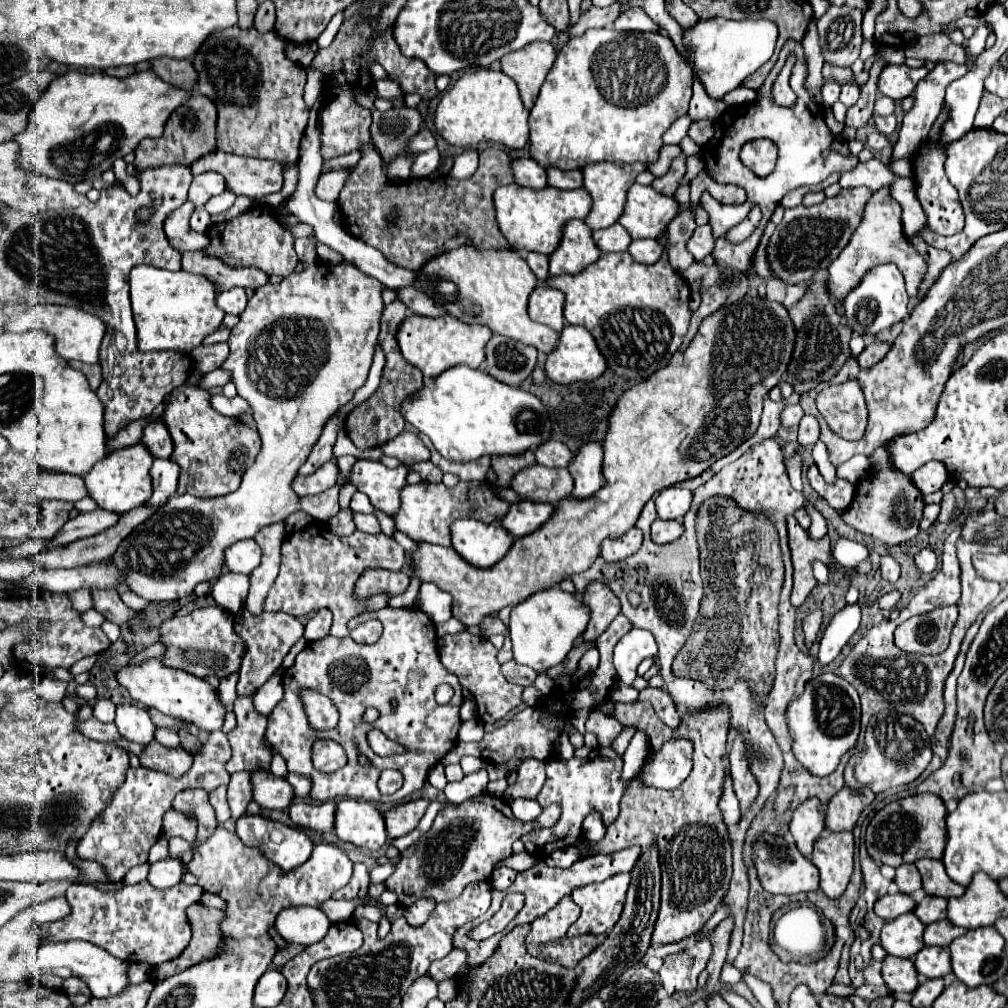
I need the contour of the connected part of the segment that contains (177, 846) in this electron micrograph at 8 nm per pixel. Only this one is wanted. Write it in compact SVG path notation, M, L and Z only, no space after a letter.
M171 838L169 840L169 853L168 856L180 858L186 850L191 849L191 844L182 838Z

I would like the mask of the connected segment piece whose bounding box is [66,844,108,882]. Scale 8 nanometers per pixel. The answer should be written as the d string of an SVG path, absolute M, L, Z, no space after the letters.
M68 844L66 848L66 856L80 868L80 880L82 882L108 882L104 870L100 864L96 862L86 862L86 860L80 860L76 856L76 850L74 850L74 844Z

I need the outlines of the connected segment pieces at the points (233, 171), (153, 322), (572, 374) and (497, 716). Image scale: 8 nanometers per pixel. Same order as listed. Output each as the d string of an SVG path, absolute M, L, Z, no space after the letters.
M214 150L212 154L206 154L204 158L198 158L192 166L192 176L204 174L204 172L218 172L224 176L226 190L234 192L236 196L248 196L252 200L258 200L266 194L274 194L282 190L284 184L284 166L280 162L266 162L266 160L256 160L256 158L244 158L236 154L226 154L220 150Z
M146 264L136 266L130 272L130 298L138 330L138 348L144 352L176 350L190 354L208 334L220 328L224 318L224 312L214 302L214 286L202 276L184 270L168 272Z
M568 324L554 352L548 354L546 374L558 384L592 382L606 372L608 364L602 358L596 340L582 326Z
M462 630L457 634L447 634L443 636L444 647L440 653L440 660L454 676L458 676L460 684L470 690L470 694L476 700L478 716L484 724L496 724L502 720L512 708L516 708L522 702L522 686L510 684L502 674L500 674L500 664L496 660L498 650L492 646L490 640L482 636L472 636L470 632Z

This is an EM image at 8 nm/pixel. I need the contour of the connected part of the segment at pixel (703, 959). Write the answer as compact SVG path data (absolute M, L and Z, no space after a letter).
M702 940L690 946L688 950L670 956L660 968L662 986L668 992L668 996L676 992L692 994L692 990L698 988L696 978L706 968L710 956L712 956L712 942L708 940Z

